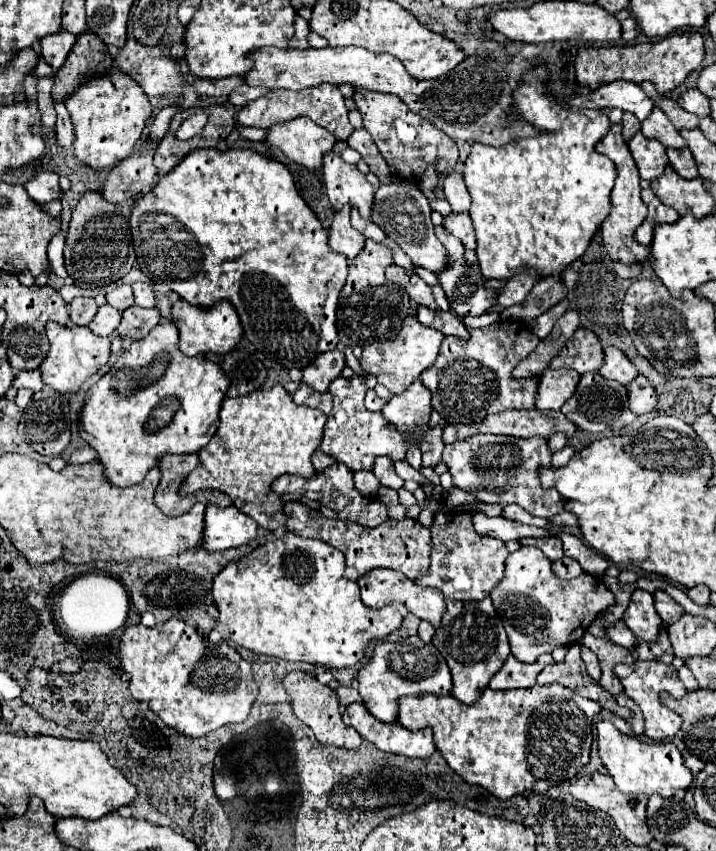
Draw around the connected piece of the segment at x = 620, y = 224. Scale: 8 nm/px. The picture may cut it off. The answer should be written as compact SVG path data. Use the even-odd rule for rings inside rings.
M614 124L610 128L610 132L596 144L596 150L600 154L608 156L616 164L616 170L618 170L616 186L612 188L612 194L610 194L612 208L610 208L610 214L600 224L600 234L602 234L602 244L606 246L606 252L608 252L612 262L620 262L620 264L626 264L626 266L632 266L632 264L644 266L648 262L648 258L650 258L650 248L638 244L634 240L634 232L646 220L648 208L646 208L646 204L640 198L640 176L638 176L636 164L632 160L632 154L628 150L628 144L622 140L620 132L622 132L622 126Z

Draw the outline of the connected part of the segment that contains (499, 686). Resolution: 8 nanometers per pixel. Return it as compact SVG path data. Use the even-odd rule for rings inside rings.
M510 656L504 664L502 670L498 670L498 674L494 674L494 678L490 680L490 688L492 690L512 690L512 688L532 688L536 684L536 676L540 674L540 670L550 664L550 656L540 656L538 662L526 664L526 662L518 662L514 656Z

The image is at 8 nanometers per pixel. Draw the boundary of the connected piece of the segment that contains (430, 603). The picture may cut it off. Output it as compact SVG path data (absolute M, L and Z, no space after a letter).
M372 570L370 574L366 574L366 578L360 578L358 584L360 584L360 594L362 594L360 598L366 606L382 608L392 602L402 602L420 620L430 622L434 628L442 626L440 620L442 620L442 614L446 612L446 606L444 606L444 594L438 588L416 586L410 578L406 578L404 574L398 574L396 570Z

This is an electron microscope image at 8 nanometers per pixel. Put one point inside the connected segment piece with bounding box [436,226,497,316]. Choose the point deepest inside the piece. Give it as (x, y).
(463, 282)

